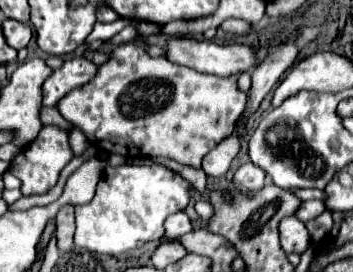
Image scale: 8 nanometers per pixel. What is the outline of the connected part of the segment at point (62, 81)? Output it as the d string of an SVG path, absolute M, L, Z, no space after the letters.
M71 58L55 70L43 84L43 106L57 106L61 96L67 96L73 88L81 88L97 74L97 66L87 58Z

